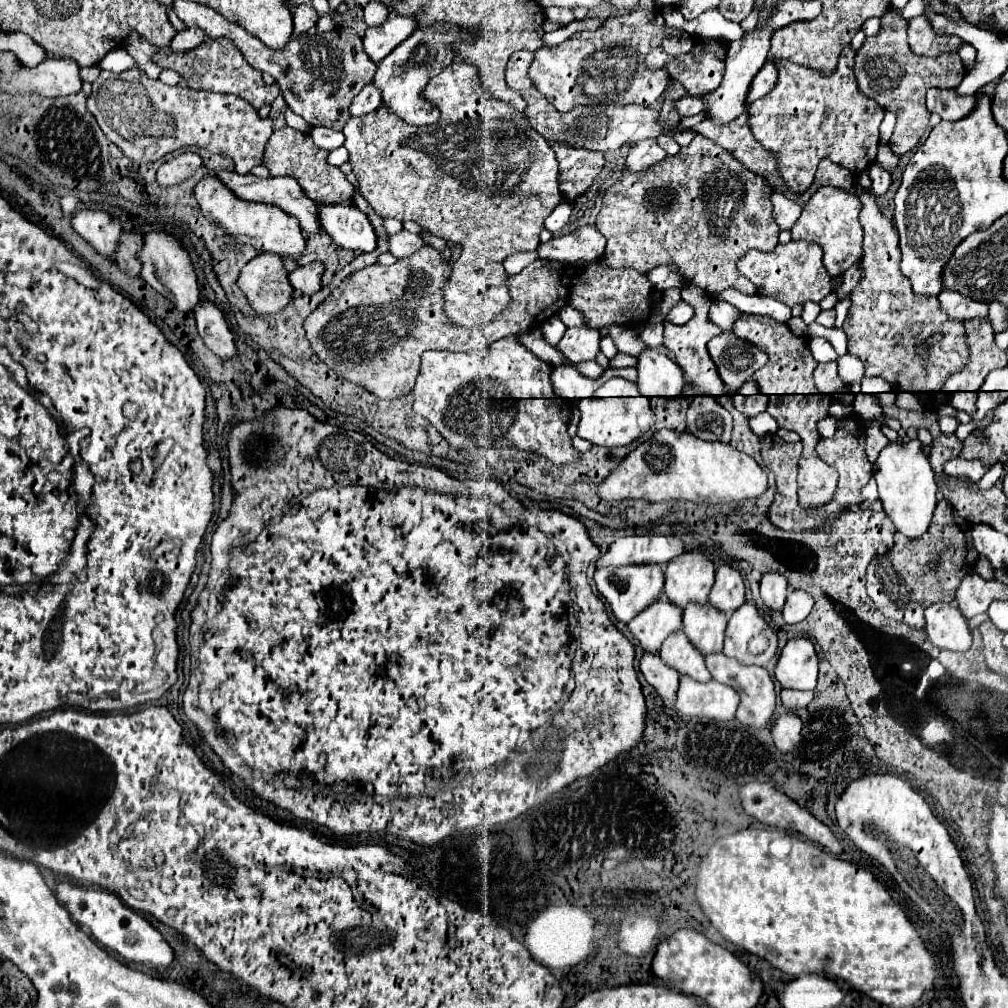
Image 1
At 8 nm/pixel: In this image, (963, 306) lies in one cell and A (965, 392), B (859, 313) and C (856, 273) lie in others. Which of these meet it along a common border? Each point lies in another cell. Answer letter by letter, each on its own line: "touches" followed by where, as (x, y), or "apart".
A: touches (974, 317)
B: touches (946, 314)
C: apart

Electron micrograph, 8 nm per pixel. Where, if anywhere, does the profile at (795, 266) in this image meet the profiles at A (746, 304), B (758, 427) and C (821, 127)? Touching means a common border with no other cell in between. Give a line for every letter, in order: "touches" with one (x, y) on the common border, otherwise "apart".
A: touches (774, 299)
B: apart
C: apart

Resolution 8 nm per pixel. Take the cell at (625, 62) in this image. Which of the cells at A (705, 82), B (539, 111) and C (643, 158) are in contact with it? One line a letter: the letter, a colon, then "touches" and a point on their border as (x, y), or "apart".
A: touches (666, 51)
B: touches (578, 104)
C: apart

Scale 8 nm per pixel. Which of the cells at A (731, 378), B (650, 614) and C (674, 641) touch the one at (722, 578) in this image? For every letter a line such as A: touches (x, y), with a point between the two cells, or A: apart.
A: apart
B: apart
C: apart

